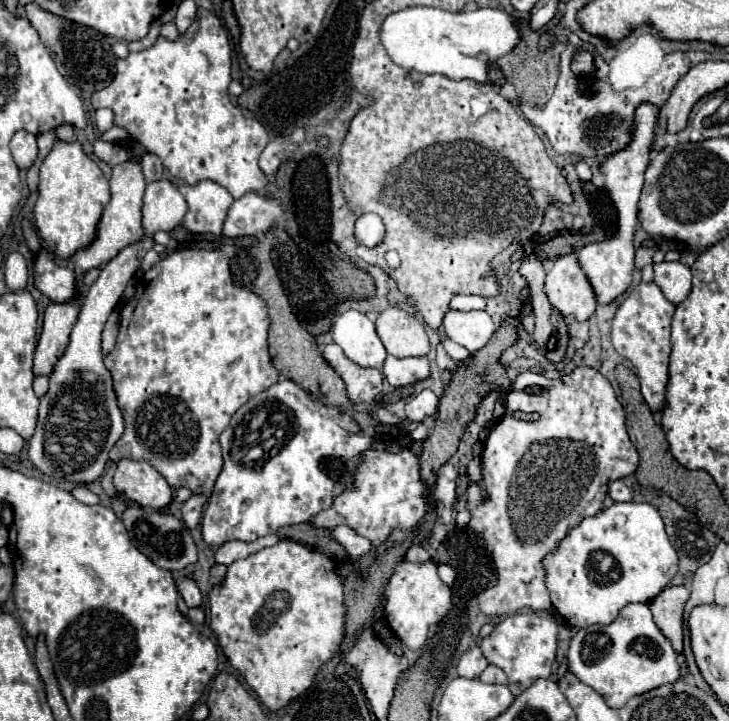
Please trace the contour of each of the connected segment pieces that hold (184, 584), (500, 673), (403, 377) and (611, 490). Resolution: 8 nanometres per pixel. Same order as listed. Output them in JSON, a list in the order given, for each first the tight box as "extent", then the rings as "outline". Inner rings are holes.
[{"extent":[178,578,202,608],"outline":[[[184,578],[184,580],[178,584],[178,592],[180,592],[180,596],[184,598],[184,602],[188,604],[188,608],[194,608],[194,606],[200,606],[200,604],[202,604],[202,594],[200,594],[200,588],[196,586],[194,580]]]},{"extent":[478,664,508,684],"outline":[[[490,664],[478,678],[480,678],[482,682],[488,682],[488,684],[506,684],[506,682],[508,682],[504,670],[500,670],[498,666],[492,666],[492,664]]]},{"extent":[382,356,430,388],"outline":[[[388,356],[382,368],[384,380],[392,386],[392,388],[402,388],[406,384],[414,384],[422,378],[428,378],[430,368],[428,368],[428,360],[424,356],[420,358],[394,358]]]},{"extent":[608,480,632,502],"outline":[[[614,480],[614,482],[608,486],[608,496],[610,496],[614,502],[630,502],[630,500],[632,500],[632,492],[624,486],[622,480]]]}]

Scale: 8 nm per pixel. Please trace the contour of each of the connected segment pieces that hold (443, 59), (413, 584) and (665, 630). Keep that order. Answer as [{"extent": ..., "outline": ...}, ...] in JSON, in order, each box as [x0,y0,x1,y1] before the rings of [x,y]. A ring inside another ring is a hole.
[{"extent":[380,6,522,82],"outline":[[[416,6],[390,14],[380,28],[380,38],[392,62],[406,70],[444,74],[452,80],[488,82],[488,66],[520,44],[522,32],[518,22],[518,16],[494,8],[446,12],[440,8]]]},{"extent":[382,560,452,650],"outline":[[[402,560],[400,564],[396,564],[390,580],[384,584],[382,594],[386,598],[384,614],[386,614],[388,624],[392,626],[396,636],[412,650],[422,648],[426,644],[428,628],[432,624],[438,624],[452,608],[450,588],[440,580],[436,564],[430,560],[422,564]]]},{"extent":[650,586,690,652],"outline":[[[670,586],[650,602],[656,626],[676,652],[682,652],[684,646],[684,604],[688,598],[690,592],[684,586]]]}]

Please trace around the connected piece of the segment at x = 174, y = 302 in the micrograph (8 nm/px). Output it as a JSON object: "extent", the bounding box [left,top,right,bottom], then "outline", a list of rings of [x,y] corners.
{"extent":[104,248,280,494],"outline":[[[198,248],[176,250],[176,252],[168,254],[164,260],[160,260],[158,264],[154,264],[148,272],[144,272],[144,276],[138,280],[136,294],[132,296],[132,300],[120,312],[120,334],[118,334],[116,346],[104,358],[104,364],[112,372],[114,390],[116,390],[116,396],[118,396],[118,406],[120,406],[120,410],[124,414],[124,422],[126,422],[126,430],[124,430],[122,438],[110,450],[110,460],[120,462],[124,458],[132,458],[132,460],[150,462],[168,480],[168,484],[172,488],[186,486],[194,494],[196,492],[198,494],[210,494],[212,488],[214,488],[214,482],[216,482],[216,478],[222,470],[222,452],[220,452],[220,442],[218,442],[220,434],[230,424],[230,418],[234,416],[234,412],[242,404],[246,404],[252,396],[264,392],[266,388],[270,388],[272,384],[276,384],[280,380],[280,372],[272,364],[272,358],[270,358],[270,352],[268,352],[268,326],[270,326],[270,318],[268,318],[266,302],[258,294],[254,294],[252,290],[246,290],[246,288],[236,286],[232,282],[228,256],[222,250],[198,250]]]}

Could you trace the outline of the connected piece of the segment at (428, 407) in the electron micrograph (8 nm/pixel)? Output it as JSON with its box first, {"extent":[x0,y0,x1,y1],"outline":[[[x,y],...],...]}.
{"extent":[406,390,438,422],"outline":[[[422,390],[420,394],[416,394],[406,402],[406,418],[410,422],[422,422],[430,414],[434,414],[436,408],[438,408],[436,394],[430,390]]]}

